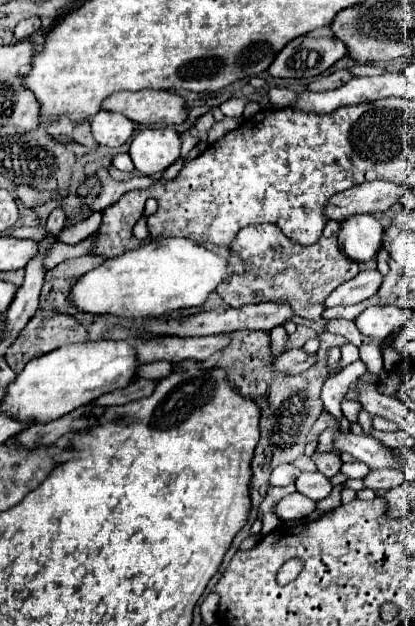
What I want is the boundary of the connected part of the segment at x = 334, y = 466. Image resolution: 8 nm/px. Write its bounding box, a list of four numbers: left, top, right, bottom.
[315,451,341,477]

